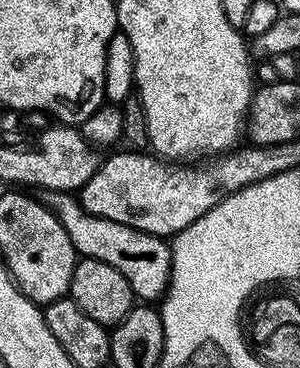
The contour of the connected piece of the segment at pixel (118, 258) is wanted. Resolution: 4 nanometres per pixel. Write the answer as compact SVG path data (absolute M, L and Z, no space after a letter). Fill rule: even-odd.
M66 196L64 201L65 205L53 205L51 210L63 223L73 244L74 254L107 263L107 267L115 267L115 271L119 271L119 275L123 275L131 283L134 298L145 303L156 302L169 288L169 268L173 258L170 242L154 233L144 233L123 223L86 213L76 196Z

